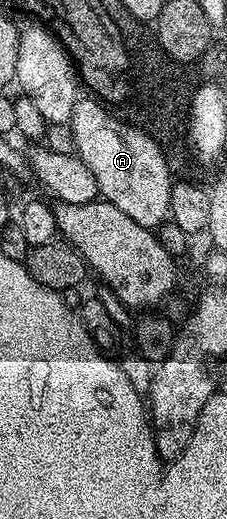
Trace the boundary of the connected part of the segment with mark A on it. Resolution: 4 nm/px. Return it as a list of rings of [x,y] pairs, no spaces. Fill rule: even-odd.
[[[80,99],[74,104],[74,110],[69,119],[71,135],[74,137],[76,156],[81,159],[92,171],[96,179],[96,187],[99,194],[105,200],[112,202],[124,211],[125,215],[140,223],[151,231],[157,230],[170,216],[170,165],[162,154],[162,149],[157,140],[150,134],[134,128],[132,125],[115,125],[104,107],[100,107],[94,99]]]

